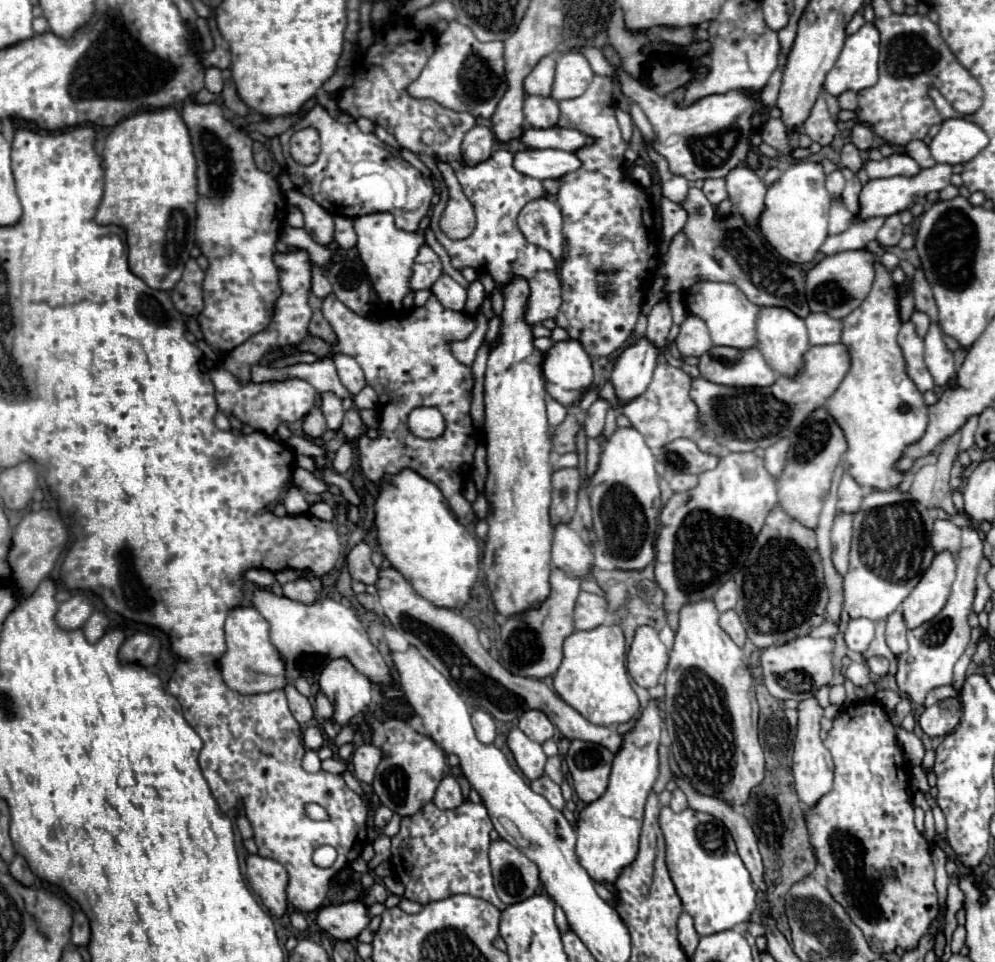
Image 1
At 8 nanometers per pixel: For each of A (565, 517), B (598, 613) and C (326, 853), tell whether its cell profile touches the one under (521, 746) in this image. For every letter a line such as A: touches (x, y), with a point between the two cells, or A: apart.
A: apart
B: apart
C: apart

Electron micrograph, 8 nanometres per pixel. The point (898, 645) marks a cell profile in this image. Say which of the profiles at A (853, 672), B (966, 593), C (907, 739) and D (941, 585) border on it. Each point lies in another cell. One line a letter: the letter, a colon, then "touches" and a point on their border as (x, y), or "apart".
A: apart
B: touches (907, 644)
C: apart
D: touches (903, 618)

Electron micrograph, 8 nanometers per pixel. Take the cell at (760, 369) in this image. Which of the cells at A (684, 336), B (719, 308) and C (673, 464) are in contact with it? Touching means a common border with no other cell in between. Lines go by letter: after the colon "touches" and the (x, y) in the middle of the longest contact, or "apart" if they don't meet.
A: touches (706, 352)
B: touches (734, 347)
C: apart

